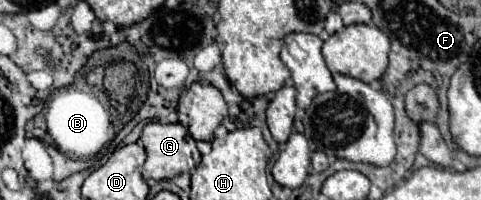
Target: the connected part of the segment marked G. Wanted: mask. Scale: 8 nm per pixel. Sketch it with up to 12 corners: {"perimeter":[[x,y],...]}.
{"perimeter":[[152,121],[142,141],[144,179],[172,179],[200,163],[180,123]]}

